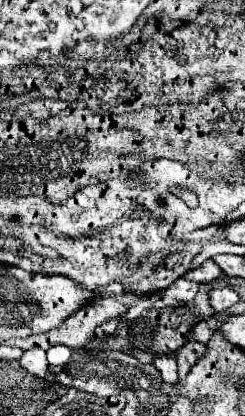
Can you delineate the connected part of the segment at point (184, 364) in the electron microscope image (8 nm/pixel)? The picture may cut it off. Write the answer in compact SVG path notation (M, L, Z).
M188 341L188 343L176 353L180 377L186 377L186 373L190 371L190 365L194 365L194 361L198 361L198 357L202 357L202 353L206 353L206 345L204 345L204 343L196 343L196 341Z

